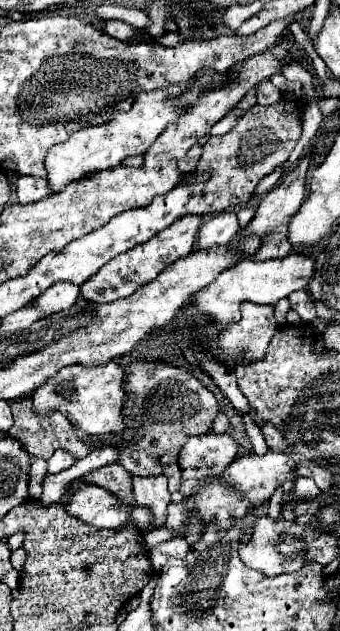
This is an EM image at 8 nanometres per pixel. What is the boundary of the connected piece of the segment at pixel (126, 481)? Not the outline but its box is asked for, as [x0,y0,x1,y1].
[77,464,136,505]

